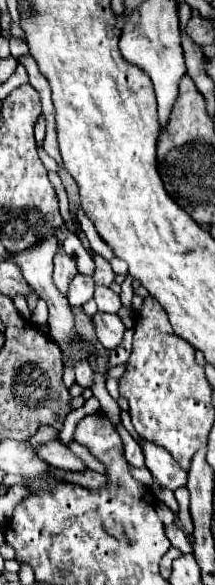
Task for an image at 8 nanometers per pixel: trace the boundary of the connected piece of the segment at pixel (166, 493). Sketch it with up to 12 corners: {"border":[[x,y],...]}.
{"border":[[162,488],[160,501],[177,515],[179,506],[173,491]]}

